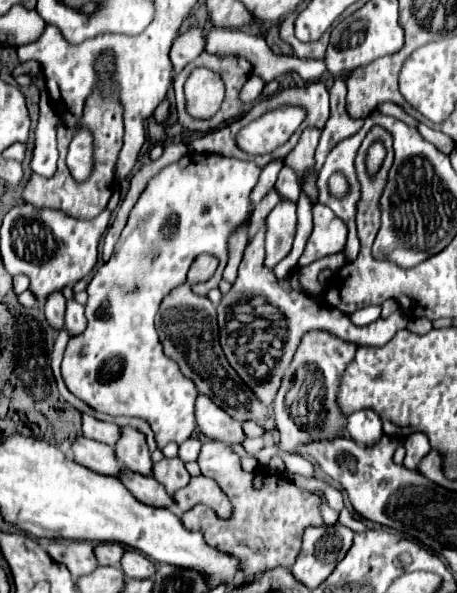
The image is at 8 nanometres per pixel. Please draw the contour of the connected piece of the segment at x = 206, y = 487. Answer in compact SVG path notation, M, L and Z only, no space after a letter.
M204 475L192 477L186 487L182 487L180 491L174 493L174 501L178 503L178 507L182 511L188 511L194 505L204 503L204 505L212 507L216 511L216 515L222 519L228 519L232 515L230 501L224 495L224 491L220 489L220 485L214 479L204 477Z

